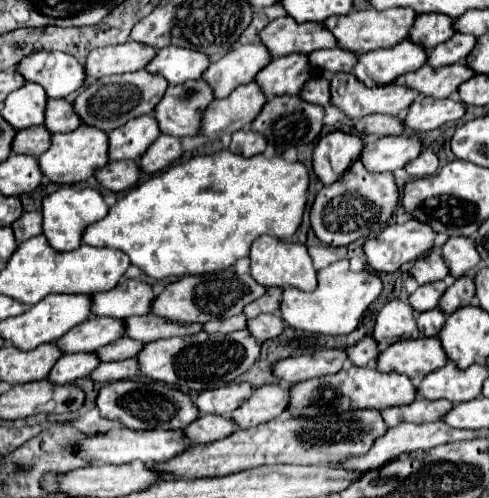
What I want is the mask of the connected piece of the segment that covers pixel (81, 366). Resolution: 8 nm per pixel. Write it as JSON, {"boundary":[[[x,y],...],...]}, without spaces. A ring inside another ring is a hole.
{"boundary":[[[78,352],[76,356],[60,356],[50,370],[48,380],[52,380],[54,384],[74,384],[76,380],[86,378],[98,364],[100,360],[86,352]]]}

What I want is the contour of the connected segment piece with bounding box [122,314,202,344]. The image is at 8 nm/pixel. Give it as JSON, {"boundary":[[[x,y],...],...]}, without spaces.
{"boundary":[[[152,314],[130,316],[130,322],[124,320],[122,324],[126,330],[126,336],[142,344],[160,340],[160,338],[172,338],[172,336],[192,336],[202,330],[200,324],[176,324],[176,322],[160,320],[158,316],[152,316]]]}

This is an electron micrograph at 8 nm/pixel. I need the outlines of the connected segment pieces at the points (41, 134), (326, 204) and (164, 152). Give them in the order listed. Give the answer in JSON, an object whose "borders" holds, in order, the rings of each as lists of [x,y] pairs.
{"borders":[[[[44,126],[24,128],[24,130],[16,132],[16,136],[12,140],[14,154],[28,154],[28,156],[38,158],[48,148],[50,148],[50,132]]],[[[356,160],[340,180],[324,186],[310,208],[310,224],[314,234],[328,246],[346,246],[358,238],[368,238],[382,230],[384,222],[392,216],[398,204],[398,186],[390,172],[368,174],[368,170]]],[[[160,134],[150,144],[150,148],[144,152],[144,156],[140,156],[138,166],[144,174],[156,174],[156,172],[168,168],[170,164],[174,164],[180,156],[182,156],[180,140]]]]}

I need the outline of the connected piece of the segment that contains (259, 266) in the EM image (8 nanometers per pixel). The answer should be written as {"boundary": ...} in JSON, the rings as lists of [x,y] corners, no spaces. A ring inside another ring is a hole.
{"boundary":[[[260,236],[252,242],[250,248],[250,274],[262,286],[280,286],[280,288],[298,288],[310,292],[316,288],[316,270],[312,266],[312,258],[304,244],[280,242],[274,236]]]}

